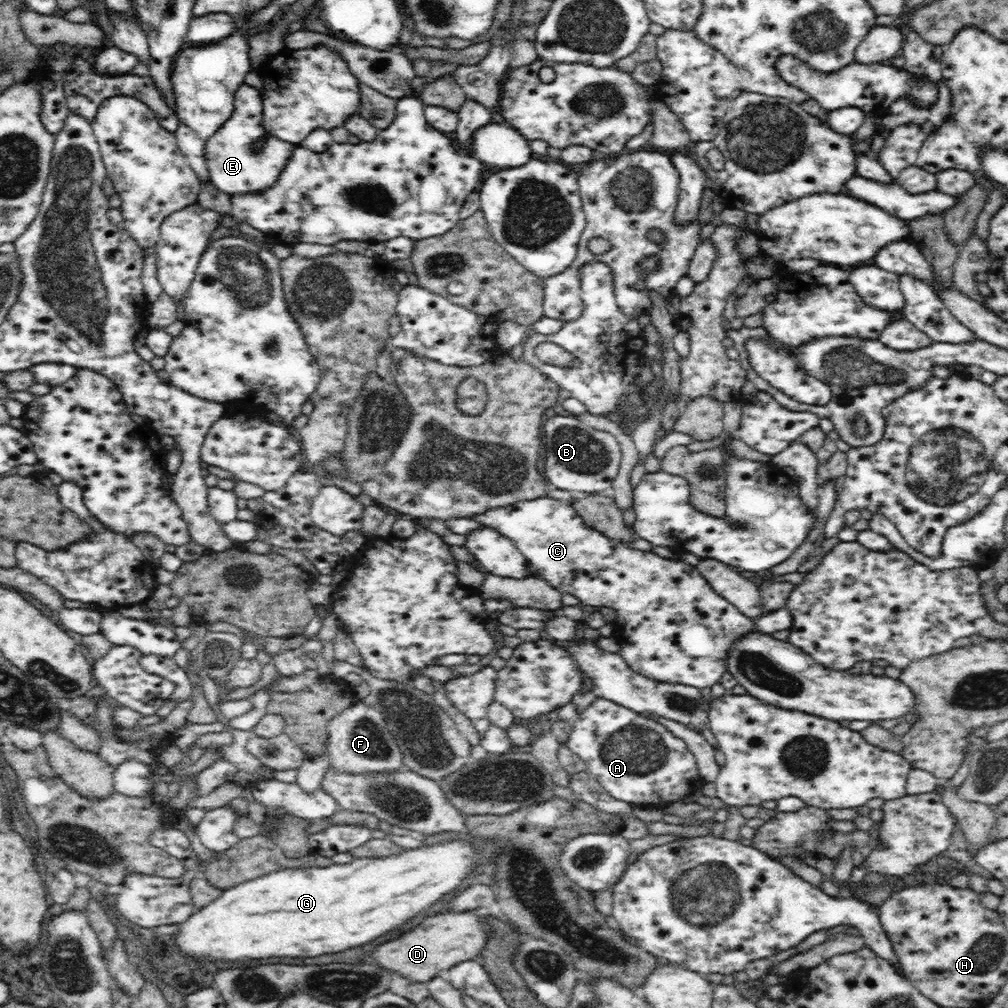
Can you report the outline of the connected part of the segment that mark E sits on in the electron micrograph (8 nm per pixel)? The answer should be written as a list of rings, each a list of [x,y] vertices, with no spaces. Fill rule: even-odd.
[[[246,83],[238,87],[238,95],[234,100],[234,112],[226,122],[207,140],[205,144],[206,167],[210,172],[209,180],[221,193],[230,194],[253,194],[273,188],[280,174],[287,168],[288,160],[292,156],[292,150],[296,145],[288,143],[274,135],[268,135],[262,125],[262,97],[260,90]],[[258,141],[264,141],[264,148],[255,148]]]

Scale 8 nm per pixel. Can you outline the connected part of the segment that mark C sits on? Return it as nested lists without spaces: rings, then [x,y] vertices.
[[[550,496],[540,497],[534,500],[521,500],[514,504],[505,505],[500,508],[492,508],[484,512],[484,514],[476,514],[472,519],[480,522],[483,526],[493,528],[500,534],[509,538],[516,548],[525,556],[527,562],[534,568],[537,568],[537,576],[544,579],[548,584],[551,584],[556,590],[562,594],[572,594],[580,600],[580,605],[587,611],[593,610],[600,606],[608,606],[616,610],[616,628],[618,629],[614,635],[620,645],[621,658],[634,670],[637,674],[646,676],[648,679],[656,680],[664,684],[684,684],[692,686],[696,689],[712,687],[720,682],[720,678],[728,672],[728,658],[730,658],[731,644],[735,643],[742,635],[749,633],[755,628],[755,621],[752,618],[744,616],[733,604],[730,604],[723,596],[716,594],[713,588],[708,584],[708,581],[700,574],[696,566],[688,565],[686,562],[674,558],[665,559],[663,556],[658,556],[652,551],[642,551],[629,547],[623,541],[607,537],[604,533],[598,532],[596,529],[591,529],[584,522],[584,519],[576,512],[568,501],[558,500]]]

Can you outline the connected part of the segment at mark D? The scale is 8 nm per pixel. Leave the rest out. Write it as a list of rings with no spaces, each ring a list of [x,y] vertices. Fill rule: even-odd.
[[[468,910],[468,912],[448,912],[448,914],[430,916],[422,924],[418,924],[414,930],[404,932],[404,934],[400,934],[394,940],[376,946],[372,950],[372,958],[378,960],[378,964],[382,968],[392,970],[392,972],[396,972],[396,974],[400,974],[400,976],[404,976],[408,980],[414,980],[414,982],[426,982],[436,976],[445,975],[445,972],[455,967],[456,964],[476,958],[482,948],[484,948],[484,944],[486,944],[486,926],[480,920],[487,920],[487,918],[486,915],[480,918],[478,914],[480,912]]]

